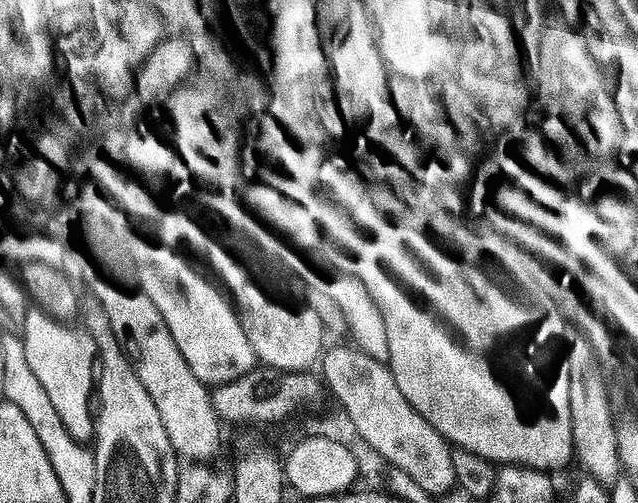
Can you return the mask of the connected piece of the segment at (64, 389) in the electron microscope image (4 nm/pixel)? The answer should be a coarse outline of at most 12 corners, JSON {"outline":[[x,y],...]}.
{"outline":[[37,309],[24,357],[64,417],[96,391],[89,331]]}

